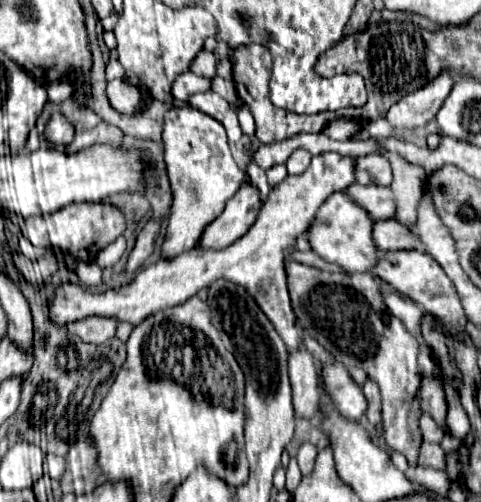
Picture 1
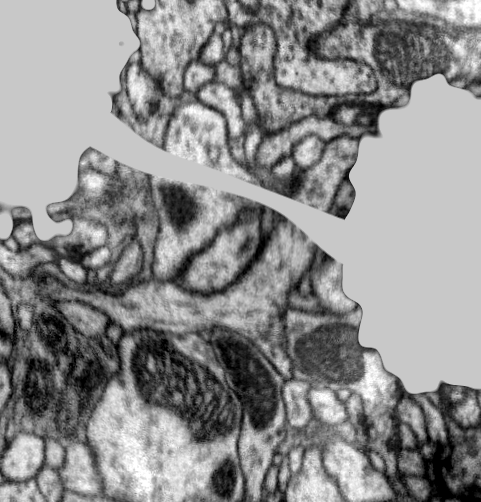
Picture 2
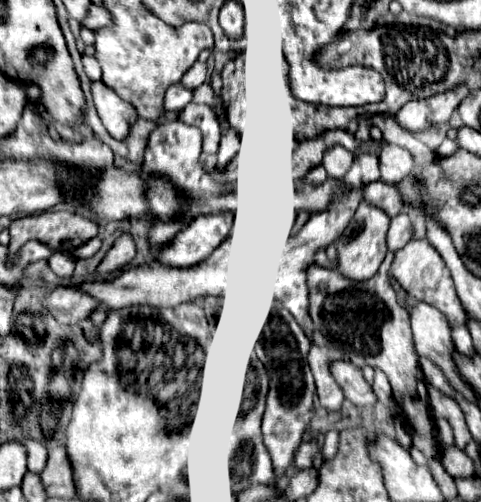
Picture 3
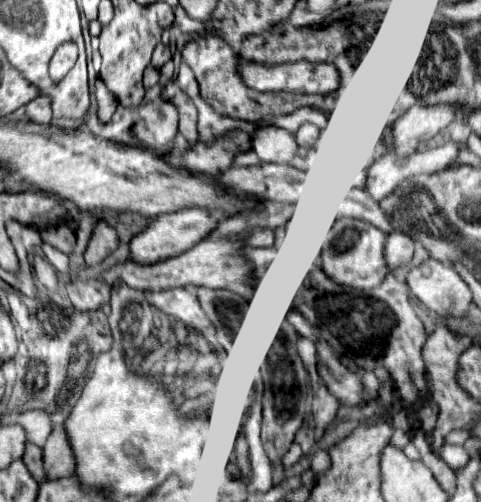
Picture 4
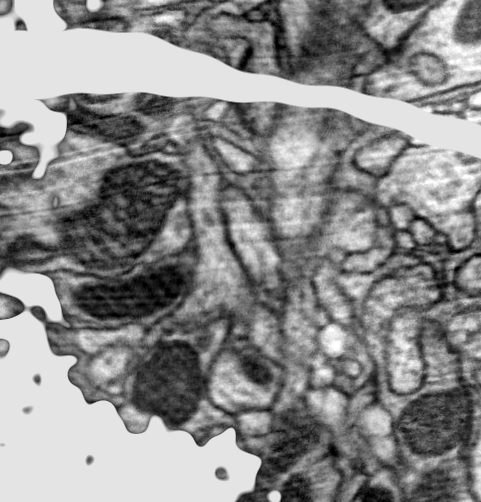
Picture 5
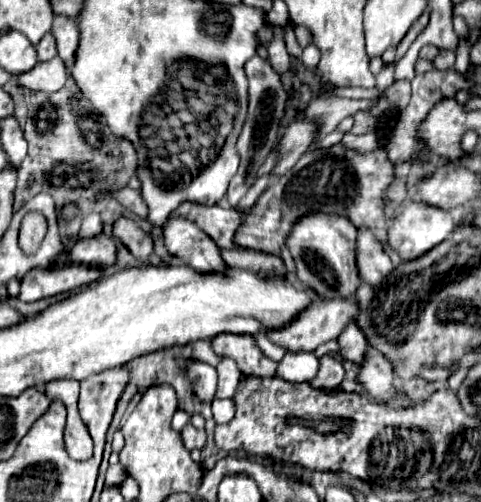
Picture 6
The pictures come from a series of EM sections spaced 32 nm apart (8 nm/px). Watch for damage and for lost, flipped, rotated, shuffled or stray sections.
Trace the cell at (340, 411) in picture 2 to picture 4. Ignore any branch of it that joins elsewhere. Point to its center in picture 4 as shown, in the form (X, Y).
(344, 384)

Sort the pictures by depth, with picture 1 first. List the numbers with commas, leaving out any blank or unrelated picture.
1, 2, 3, 5, 4, 6

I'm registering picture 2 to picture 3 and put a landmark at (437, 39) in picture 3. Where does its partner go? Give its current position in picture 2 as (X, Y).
(437, 38)

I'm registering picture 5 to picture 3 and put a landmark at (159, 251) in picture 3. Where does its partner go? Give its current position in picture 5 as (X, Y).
(243, 201)

